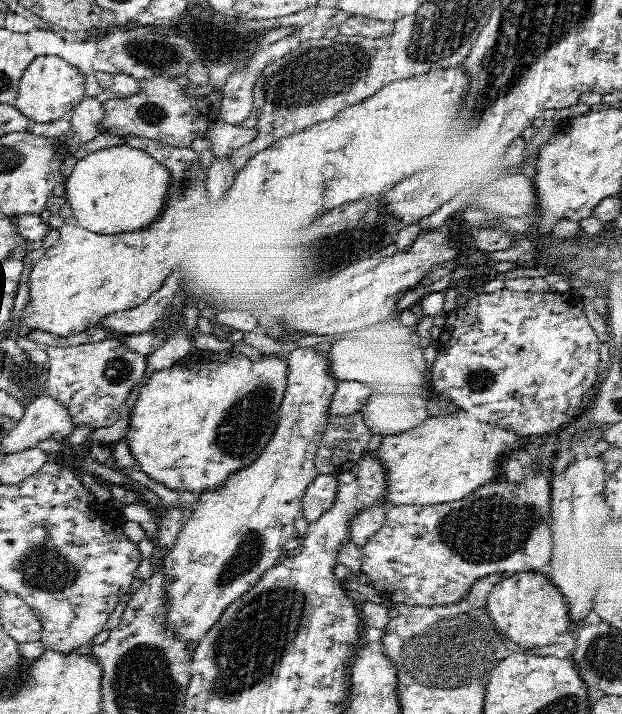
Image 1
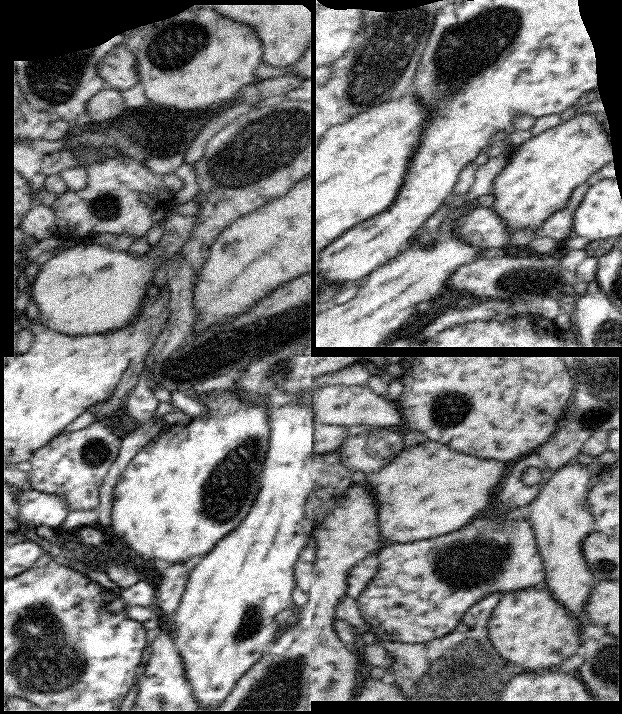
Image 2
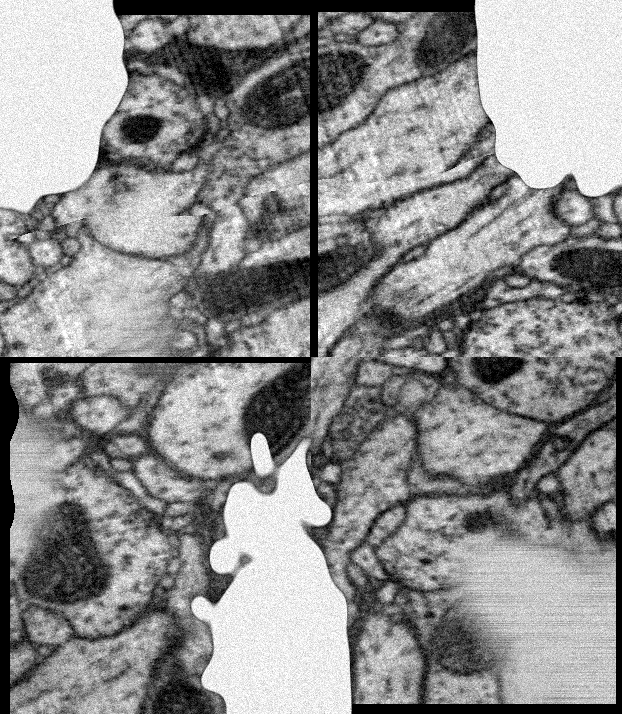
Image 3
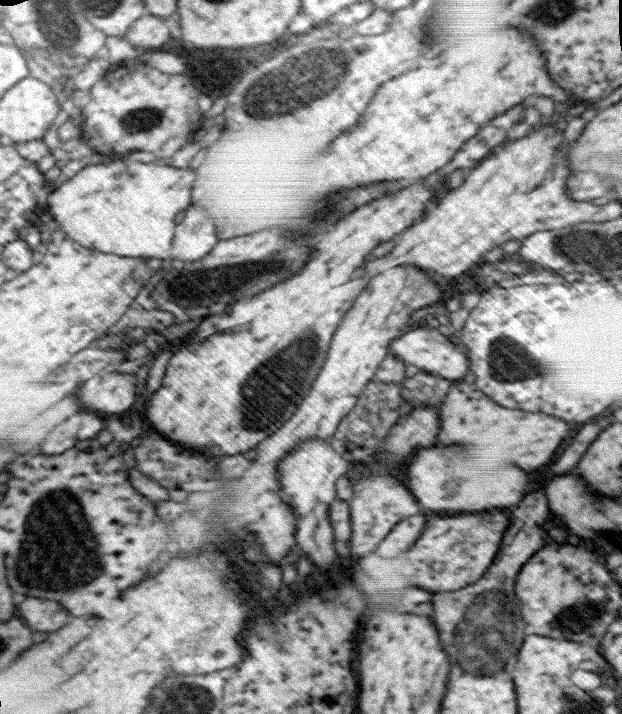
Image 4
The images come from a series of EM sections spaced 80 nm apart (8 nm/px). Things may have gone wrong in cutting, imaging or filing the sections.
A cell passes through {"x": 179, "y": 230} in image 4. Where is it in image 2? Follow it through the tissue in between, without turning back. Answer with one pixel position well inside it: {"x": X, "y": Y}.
{"x": 183, "y": 316}

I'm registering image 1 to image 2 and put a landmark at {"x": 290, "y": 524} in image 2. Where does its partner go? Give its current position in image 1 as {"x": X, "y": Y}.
{"x": 303, "y": 460}

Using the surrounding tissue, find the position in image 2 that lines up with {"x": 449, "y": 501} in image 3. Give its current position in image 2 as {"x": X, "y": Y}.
{"x": 427, "y": 550}

